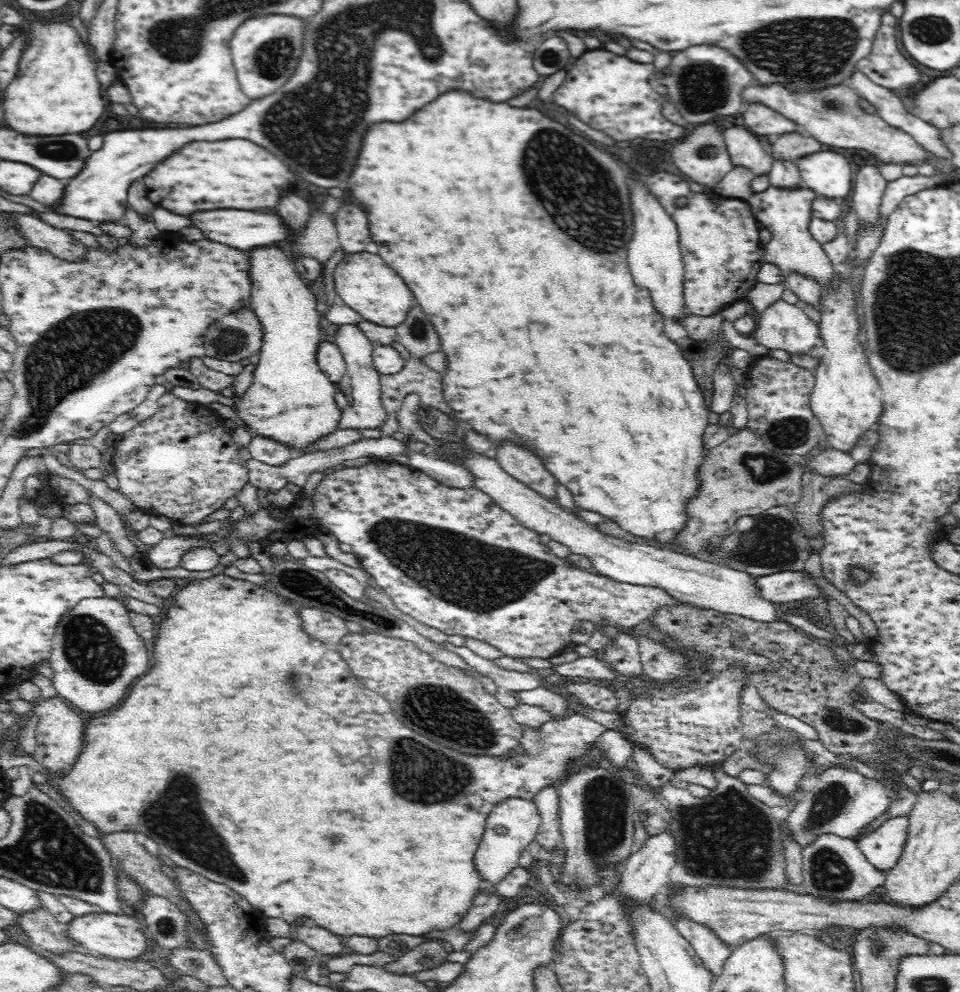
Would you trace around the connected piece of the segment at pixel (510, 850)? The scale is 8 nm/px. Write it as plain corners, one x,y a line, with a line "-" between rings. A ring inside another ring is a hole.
510,798
505,804
499,805
491,812
486,820
486,830
482,838
482,846
476,856
478,870
482,872
488,882
499,882
514,868
519,865
518,859
522,850
535,840
541,824
541,815
533,801
523,798

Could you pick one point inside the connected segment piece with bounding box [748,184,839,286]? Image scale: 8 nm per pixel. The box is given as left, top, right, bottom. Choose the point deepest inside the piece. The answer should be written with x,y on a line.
786,212

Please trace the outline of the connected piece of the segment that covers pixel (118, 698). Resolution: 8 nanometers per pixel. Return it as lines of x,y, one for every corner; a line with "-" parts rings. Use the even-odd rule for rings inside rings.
85,597
57,622
49,654
52,685
70,704
99,715
120,706
134,682
149,672
149,642
138,635
120,597

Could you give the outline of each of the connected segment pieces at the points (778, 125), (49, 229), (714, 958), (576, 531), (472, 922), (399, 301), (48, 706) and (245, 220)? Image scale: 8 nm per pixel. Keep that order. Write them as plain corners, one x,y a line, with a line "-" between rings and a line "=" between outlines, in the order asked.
750,102
746,104
746,112
741,113
744,124
748,130
754,134
773,137
775,135
784,135
789,132
800,130
798,124
786,116
782,116
780,112
766,106
762,102
=
13,213
13,220
19,225
19,231
28,239
30,245
40,247
64,260
80,260
87,248
84,242
69,235
66,230
58,230
29,214
=
680,918
676,924
676,929
682,937
690,941
691,946
696,950
700,960
704,961
706,968
712,970
714,976
721,974
725,960
732,956
734,950
726,947
708,926
693,922
689,918
=
474,456
468,462
468,470
477,476
477,490
484,491
497,506
512,514
521,526
528,527
535,534
550,534
548,539
562,542
572,548
572,553
586,556
589,562
592,562
592,566
596,564
596,568
604,576
616,582
642,587
660,587
665,594
672,595
672,598
700,608
742,615
764,623
776,621
774,601
762,597
755,577
748,572
740,572
739,569
731,569
712,560
704,562
704,558
699,556
685,555
678,551
668,552
668,549
644,544
632,544
631,541
620,540
619,537
594,530
593,525
583,518
566,512
562,506
554,506
544,495
532,490
523,482
518,482
498,466
498,460
=
486,893
478,896
470,912
464,916
464,920
457,924
457,929
464,934
474,934
480,926
488,924
488,920
498,912
504,902
504,897
498,893
=
362,252
347,255
334,271
335,288
338,288
344,302
358,311
365,321
372,322
377,326
396,329
401,326
406,314
416,304
416,298
412,292
408,292
408,286
378,254
=
58,698
48,700
41,706
34,708
33,714
38,716
37,721
37,748
33,754
34,760
47,769
47,772
66,772
84,746
84,717
72,712
64,702
=
212,210
212,212
194,212
190,218
190,224
198,228
206,240
220,240
220,244
228,244
230,248
239,250
252,250
252,248
266,247
266,244
274,245
286,238
286,226
280,218
272,214
260,214
260,212
246,212
246,210

